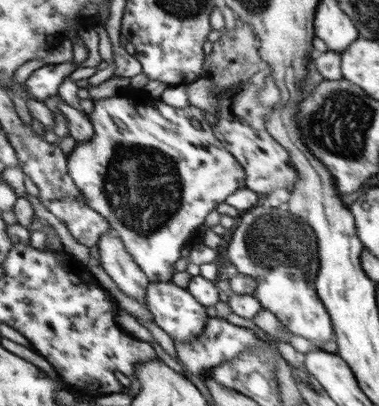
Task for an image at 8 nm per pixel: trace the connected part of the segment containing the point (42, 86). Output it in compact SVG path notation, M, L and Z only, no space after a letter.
M72 59L63 63L45 64L43 67L41 66L26 80L29 92L40 101L43 101L46 97L57 95L56 89L58 89L58 85L76 67L76 63Z

